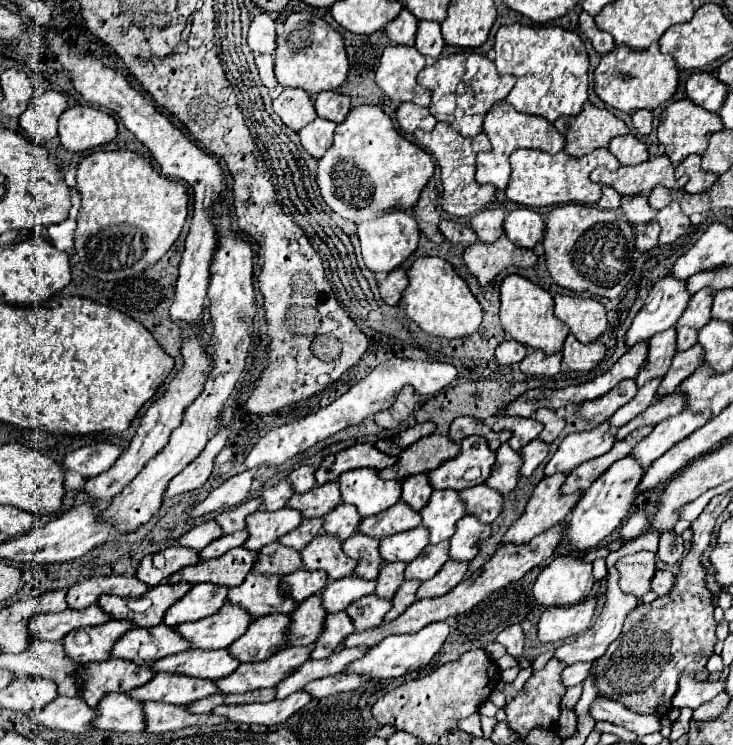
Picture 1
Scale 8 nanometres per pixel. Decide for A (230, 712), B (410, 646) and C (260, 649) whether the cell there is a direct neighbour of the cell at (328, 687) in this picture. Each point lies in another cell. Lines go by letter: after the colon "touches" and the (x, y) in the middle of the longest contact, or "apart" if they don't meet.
A: touches (308, 693)
B: touches (354, 674)
C: apart

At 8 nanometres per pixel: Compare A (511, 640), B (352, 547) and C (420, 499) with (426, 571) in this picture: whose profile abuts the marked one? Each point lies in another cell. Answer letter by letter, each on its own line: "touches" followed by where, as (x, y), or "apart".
A: apart
B: apart
C: apart

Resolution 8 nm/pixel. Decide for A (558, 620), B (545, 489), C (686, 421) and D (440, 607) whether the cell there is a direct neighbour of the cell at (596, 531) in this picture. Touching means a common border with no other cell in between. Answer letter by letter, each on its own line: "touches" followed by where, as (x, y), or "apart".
A: apart
B: touches (573, 506)
C: touches (637, 462)
D: touches (563, 530)

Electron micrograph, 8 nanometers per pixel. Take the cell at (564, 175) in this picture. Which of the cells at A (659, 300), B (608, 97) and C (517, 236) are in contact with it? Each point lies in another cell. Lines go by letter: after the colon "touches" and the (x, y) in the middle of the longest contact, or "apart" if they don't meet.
A: apart
B: apart
C: touches (529, 207)

